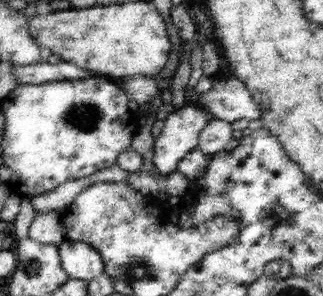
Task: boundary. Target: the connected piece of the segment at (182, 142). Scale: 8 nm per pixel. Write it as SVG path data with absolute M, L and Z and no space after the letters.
M190 102L179 109L169 109L169 115L163 121L162 133L155 139L152 161L156 165L156 173L160 173L160 178L164 180L171 172L177 170L178 163L185 154L198 147L198 137L209 120L204 110L200 109L200 105Z

